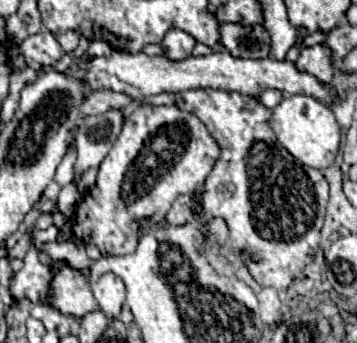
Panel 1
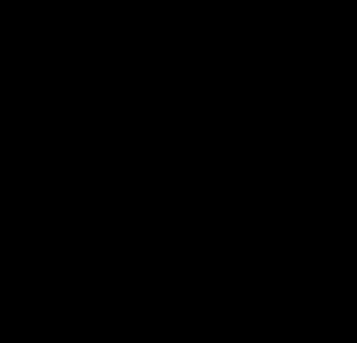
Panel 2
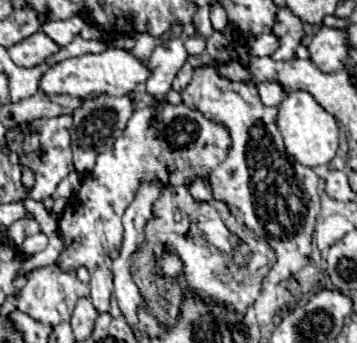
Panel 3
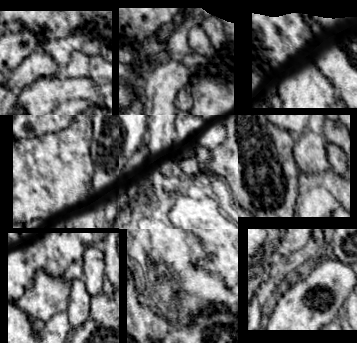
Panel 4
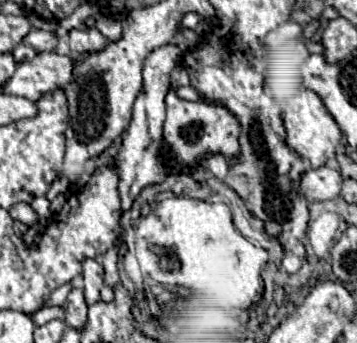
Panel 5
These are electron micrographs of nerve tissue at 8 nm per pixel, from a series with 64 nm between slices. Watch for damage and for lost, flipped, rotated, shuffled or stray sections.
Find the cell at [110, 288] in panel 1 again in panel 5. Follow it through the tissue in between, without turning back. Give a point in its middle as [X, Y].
[92, 273]

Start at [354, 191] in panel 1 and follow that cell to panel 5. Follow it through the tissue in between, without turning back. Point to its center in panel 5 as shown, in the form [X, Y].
[320, 185]

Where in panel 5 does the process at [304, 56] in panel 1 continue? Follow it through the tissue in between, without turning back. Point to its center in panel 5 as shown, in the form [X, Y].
[341, 38]

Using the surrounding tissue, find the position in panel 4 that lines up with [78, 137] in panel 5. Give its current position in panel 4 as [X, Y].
[102, 154]

